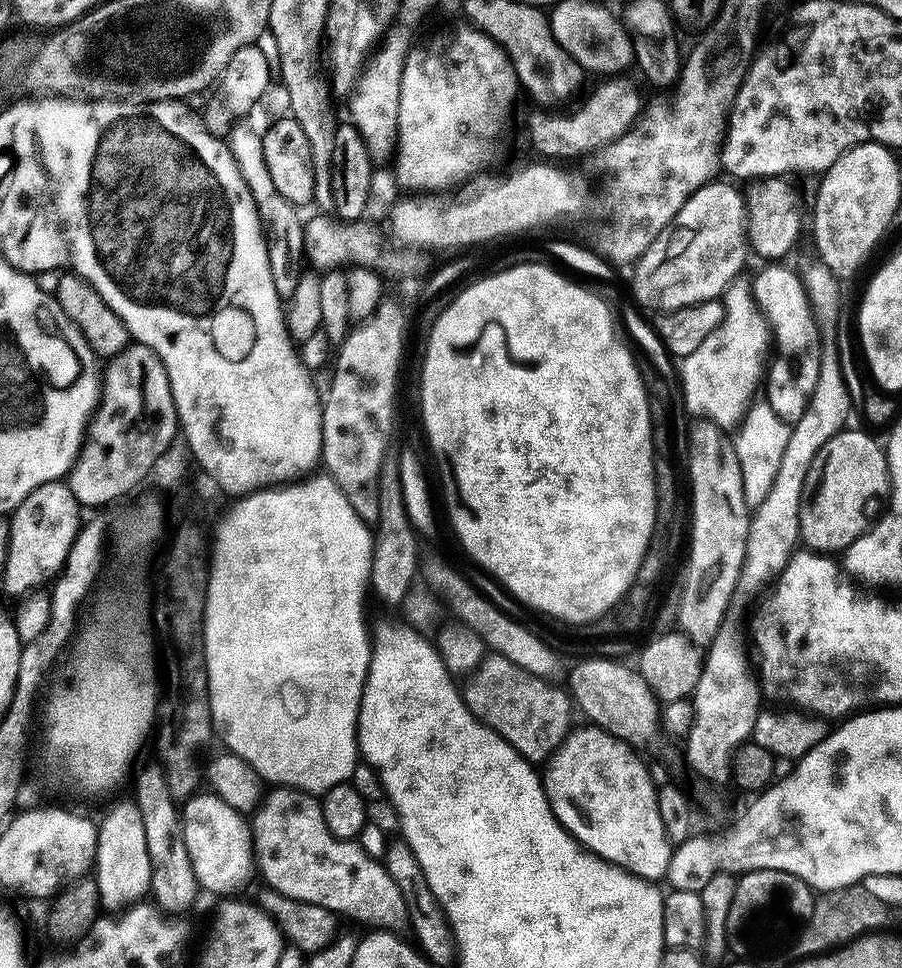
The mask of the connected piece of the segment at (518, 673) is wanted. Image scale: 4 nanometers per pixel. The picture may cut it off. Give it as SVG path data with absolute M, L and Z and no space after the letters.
M488 654L471 670L467 679L462 684L462 695L468 709L525 760L547 761L568 735L573 723L573 701L560 689L548 684L552 682L545 677L530 674L506 658Z

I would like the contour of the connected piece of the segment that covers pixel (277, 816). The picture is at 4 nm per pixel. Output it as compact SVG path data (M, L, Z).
M276 786L265 795L262 805L258 808L255 814L251 817L250 827L252 830L253 847L257 857L259 871L264 872L264 880L269 889L278 894L282 894L291 900L298 900L301 904L313 904L314 906L322 906L326 910L335 912L337 917L344 918L349 916L352 920L357 920L360 924L369 924L367 927L372 930L398 930L396 928L405 927L408 924L408 911L406 910L406 902L402 898L402 890L398 890L398 886L394 886L394 878L390 878L390 874L386 874L383 863L379 859L376 860L372 856L367 856L362 849L359 848L359 843L351 840L339 840L330 834L330 830L326 826L326 822L322 818L322 810L320 809L320 800L315 795L307 792L298 792L294 788L285 788Z

